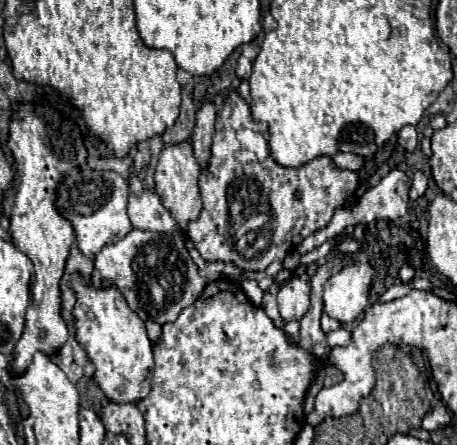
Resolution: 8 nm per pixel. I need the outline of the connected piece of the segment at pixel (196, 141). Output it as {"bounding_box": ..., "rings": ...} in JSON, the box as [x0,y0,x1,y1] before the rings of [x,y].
{"bounding_box":[192,102,216,166],"rings":[[[204,102],[196,112],[196,126],[192,132],[192,146],[200,166],[208,166],[210,160],[210,144],[214,134],[214,120],[216,120],[216,106],[214,102]]]}

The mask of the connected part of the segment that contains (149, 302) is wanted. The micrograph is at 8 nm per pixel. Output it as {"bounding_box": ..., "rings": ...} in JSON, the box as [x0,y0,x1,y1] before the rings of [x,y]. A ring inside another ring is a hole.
{"bounding_box":[94,230,206,324],"rings":[[[132,230],[116,244],[104,246],[94,258],[94,268],[100,272],[102,282],[106,286],[116,284],[122,290],[128,306],[142,320],[150,318],[158,324],[174,322],[182,312],[182,308],[190,306],[206,286],[206,280],[198,274],[198,266],[190,258],[180,238],[148,230]],[[134,258],[136,258],[136,276],[134,276]]]}

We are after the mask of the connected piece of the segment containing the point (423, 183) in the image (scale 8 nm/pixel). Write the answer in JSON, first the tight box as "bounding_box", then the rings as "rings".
{"bounding_box":[410,170,428,200],"rings":[[[416,170],[414,172],[414,180],[412,180],[412,188],[410,188],[410,200],[416,200],[424,194],[424,190],[428,188],[428,178],[424,172]]]}

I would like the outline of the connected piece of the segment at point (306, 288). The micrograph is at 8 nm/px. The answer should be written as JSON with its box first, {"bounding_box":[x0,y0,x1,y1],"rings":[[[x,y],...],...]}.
{"bounding_box":[278,276,310,320],"rings":[[[292,276],[278,292],[278,308],[284,320],[300,320],[310,306],[310,284]]]}

